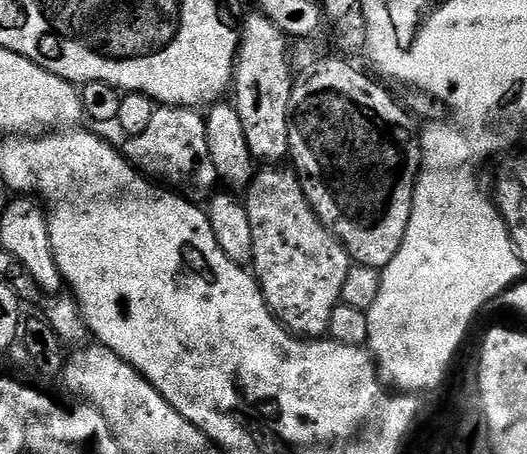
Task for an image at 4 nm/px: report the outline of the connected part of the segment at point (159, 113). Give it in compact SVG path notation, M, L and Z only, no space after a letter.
M160 105L154 111L154 119L150 119L146 131L123 142L122 152L135 169L153 182L179 193L181 197L207 198L217 188L218 178L214 171L214 159L210 159L210 143L206 143L204 118L205 114L195 109Z

